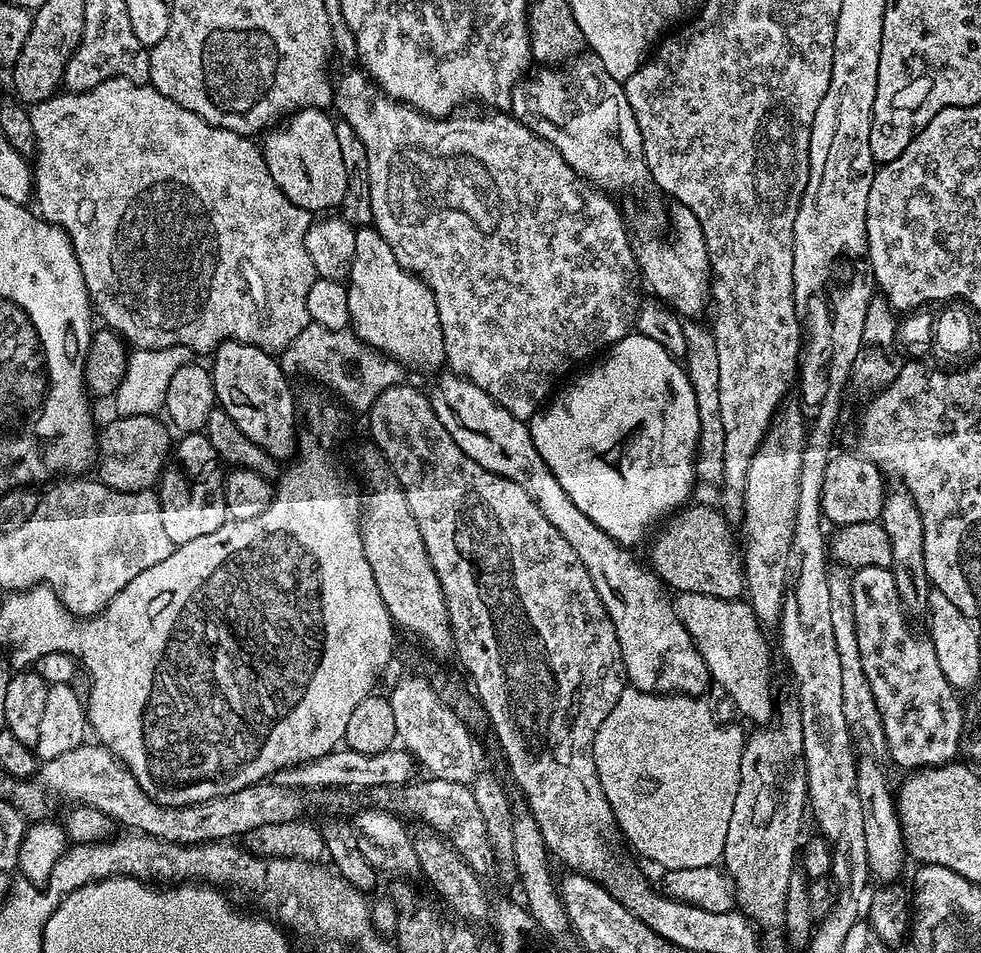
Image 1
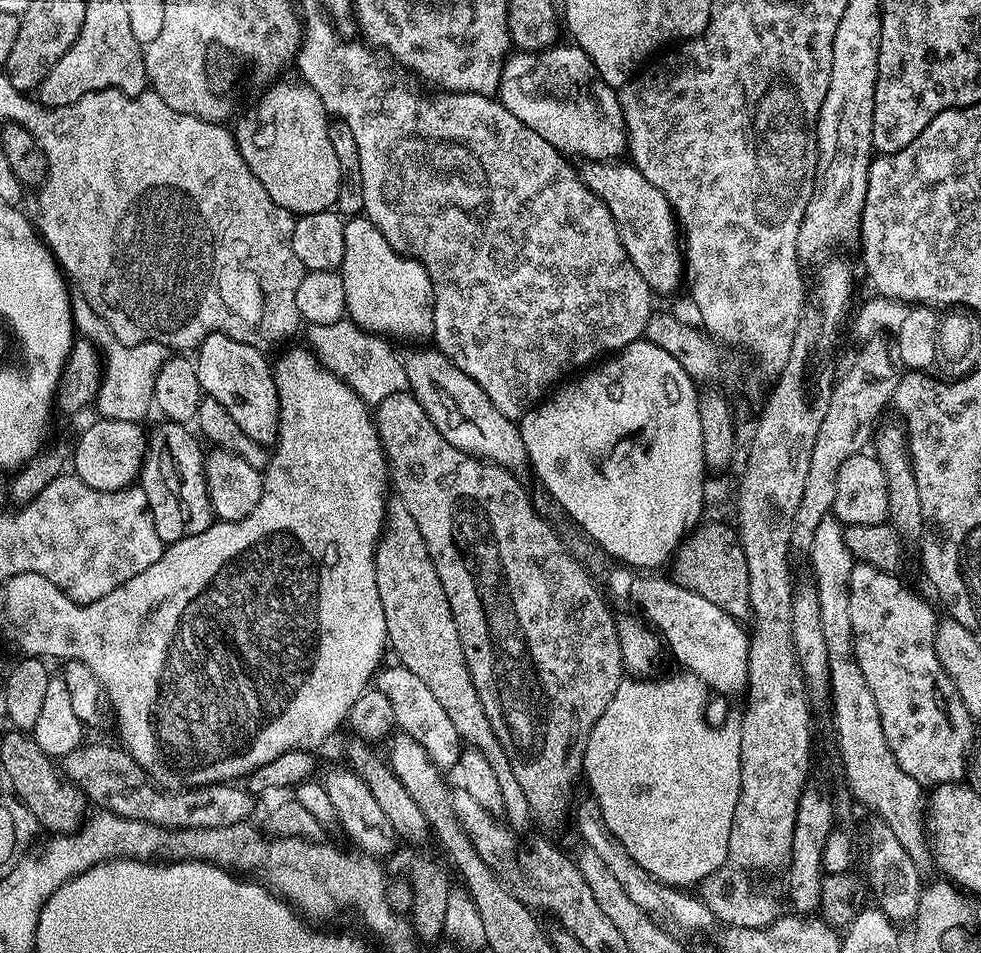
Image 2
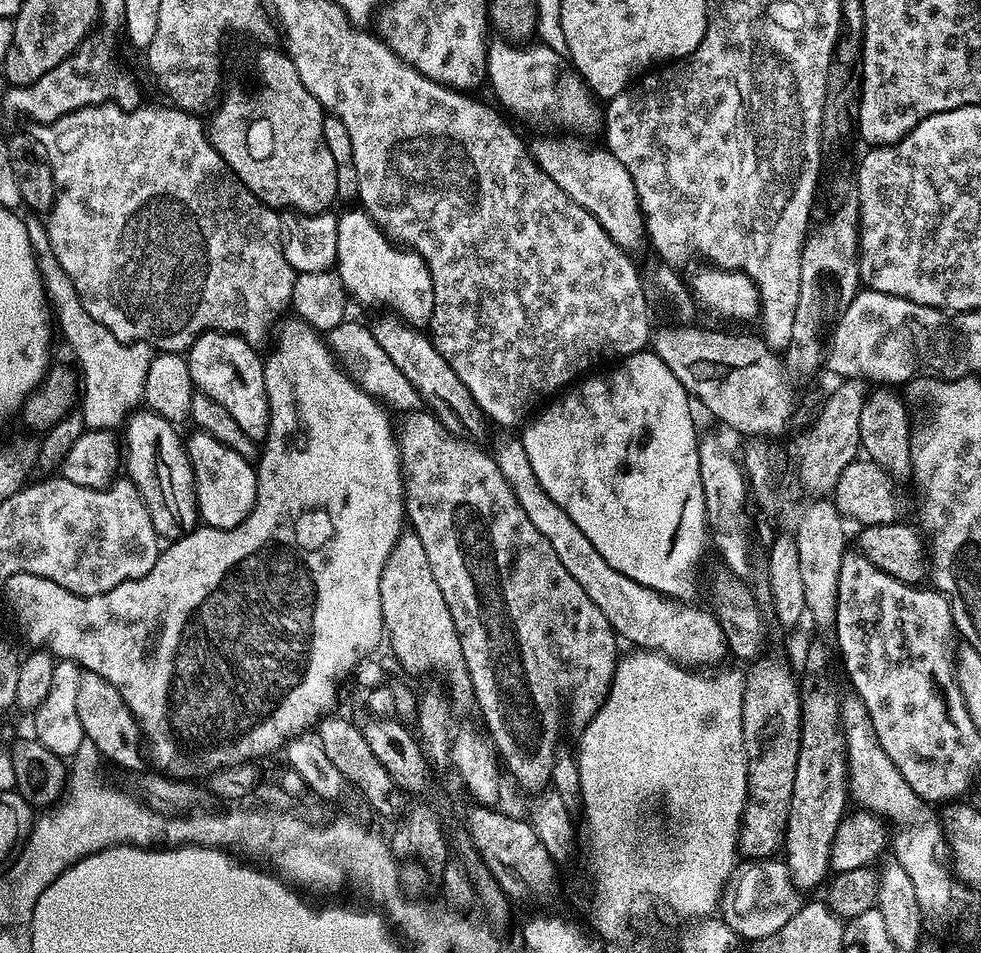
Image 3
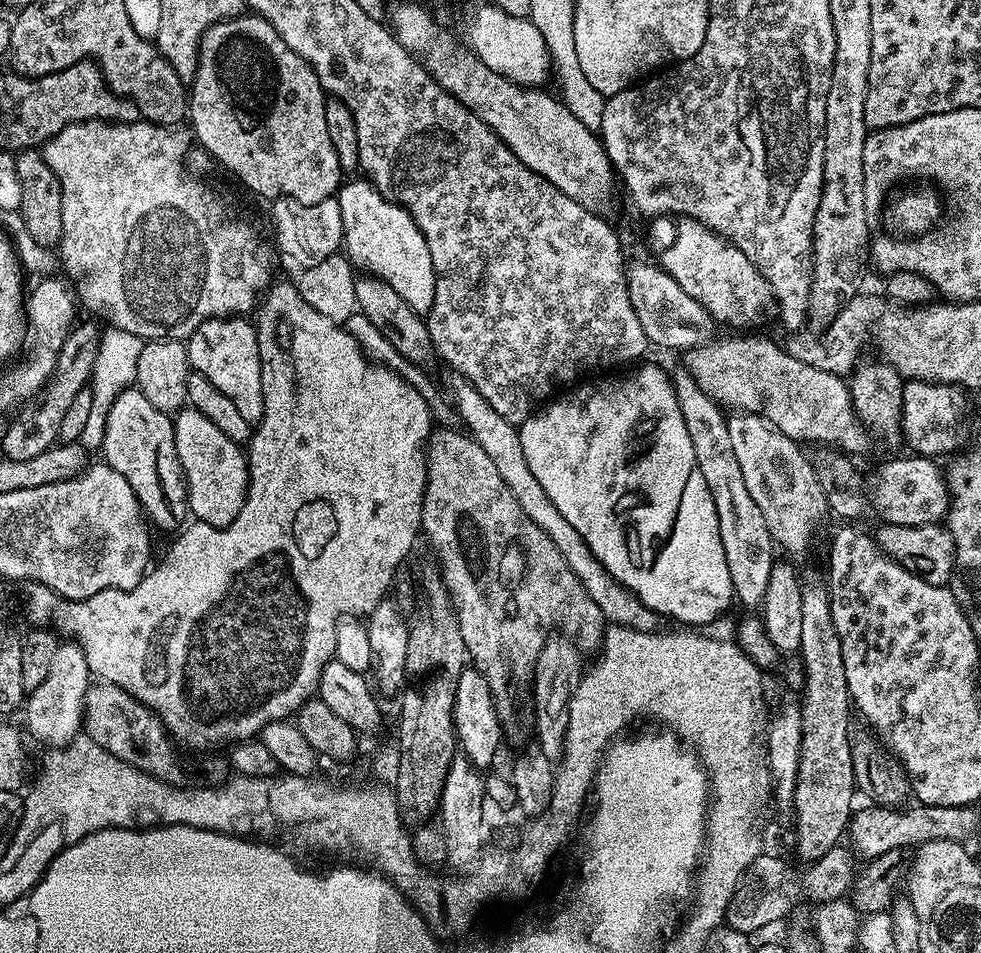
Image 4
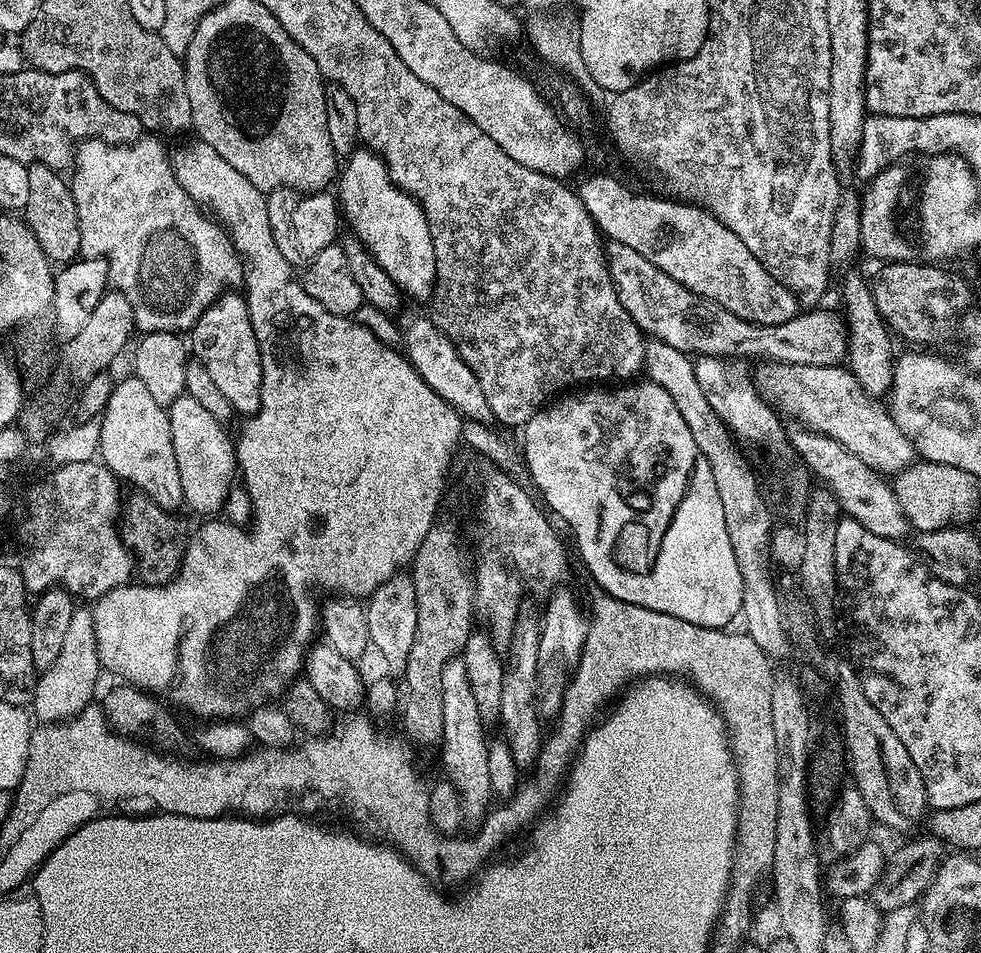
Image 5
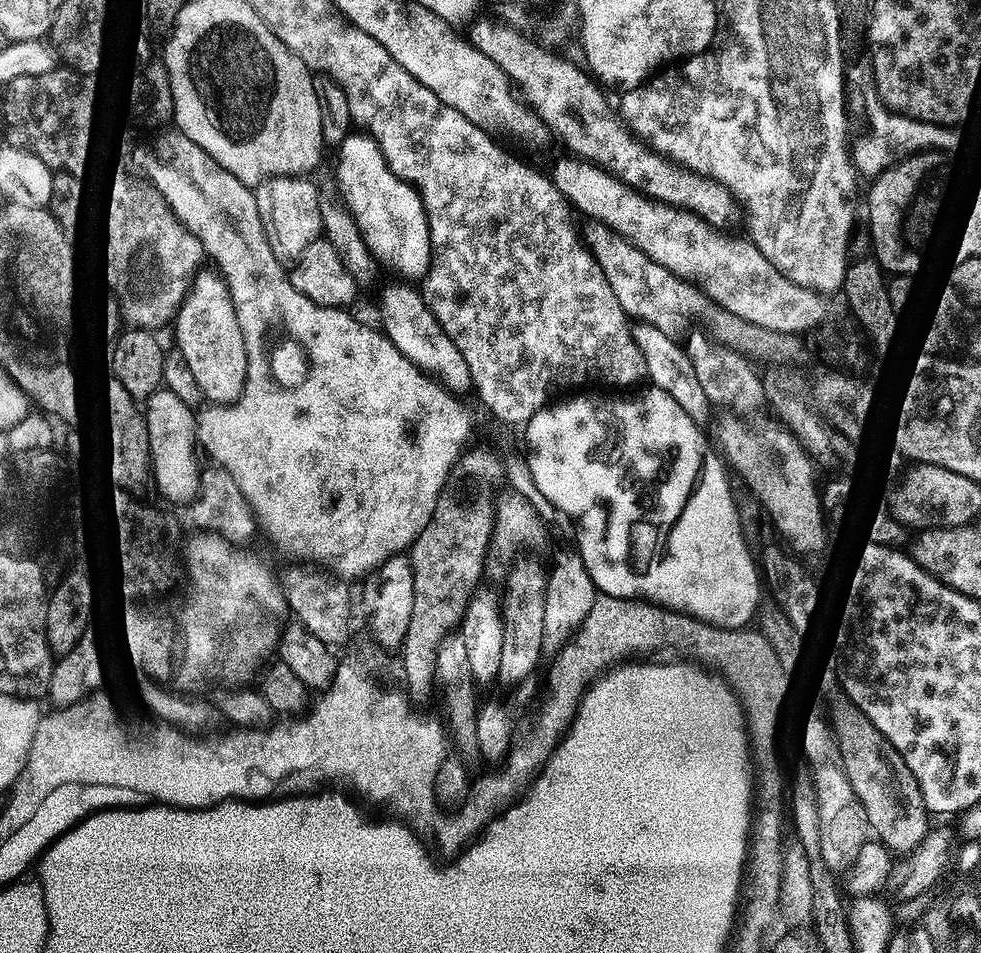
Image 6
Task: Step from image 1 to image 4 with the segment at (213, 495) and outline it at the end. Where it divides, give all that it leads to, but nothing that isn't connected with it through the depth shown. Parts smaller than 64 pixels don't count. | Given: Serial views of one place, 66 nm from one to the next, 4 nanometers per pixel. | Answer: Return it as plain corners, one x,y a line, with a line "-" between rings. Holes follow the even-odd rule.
133,386
114,400
107,415
100,450
101,453
104,452
103,459
106,463
118,470
118,474
122,474
126,482
130,482
134,494
140,499
140,507
145,517
155,527
157,524
160,528
179,529
189,519
190,513
188,487
176,454
171,422
169,415
154,407
141,390

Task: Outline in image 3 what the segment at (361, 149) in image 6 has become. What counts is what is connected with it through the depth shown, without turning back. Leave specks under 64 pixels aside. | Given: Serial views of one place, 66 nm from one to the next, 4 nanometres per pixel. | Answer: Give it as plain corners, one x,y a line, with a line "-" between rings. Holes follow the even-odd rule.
363,207
339,213
338,254
334,268
355,303
357,300
360,304
385,304
385,309
396,313
408,325
419,329
431,325
434,286
426,262
417,252
393,243
385,229

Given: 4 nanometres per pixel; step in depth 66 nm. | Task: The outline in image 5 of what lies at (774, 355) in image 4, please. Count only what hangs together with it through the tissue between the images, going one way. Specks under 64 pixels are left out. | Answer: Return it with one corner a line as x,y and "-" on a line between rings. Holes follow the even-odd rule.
777,362
761,363
760,369
754,372
756,390
768,404
786,412
786,416
801,421
811,431
820,432
838,442
850,454
857,455
862,462
881,474
895,474
913,463
914,451
907,438
903,437
891,415
884,412
863,392
862,386
853,383
850,388
824,388
826,370
822,366
792,365

